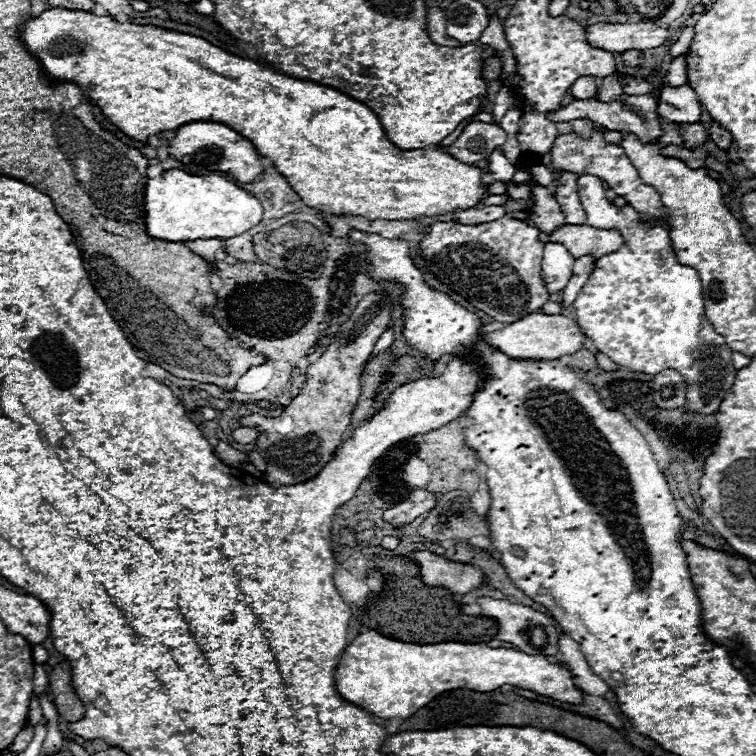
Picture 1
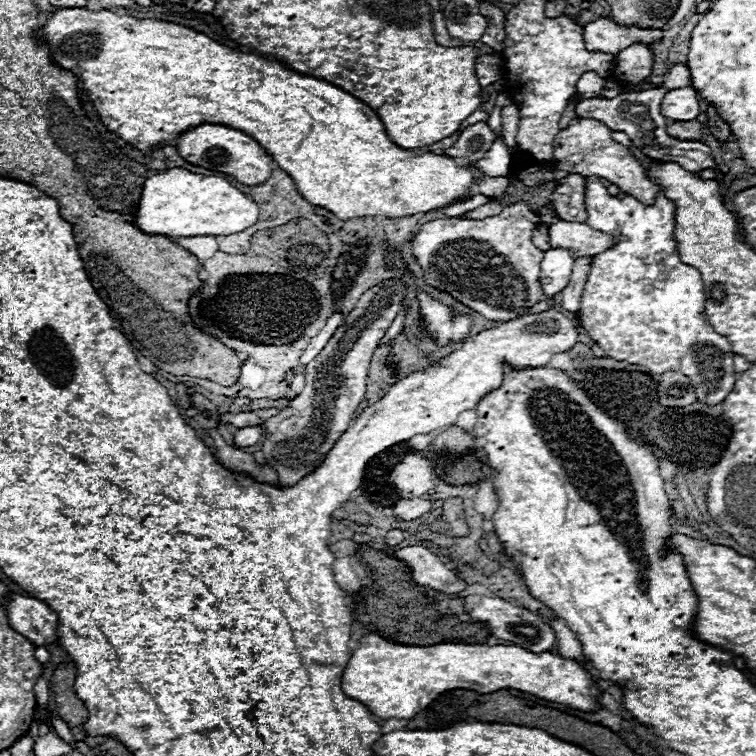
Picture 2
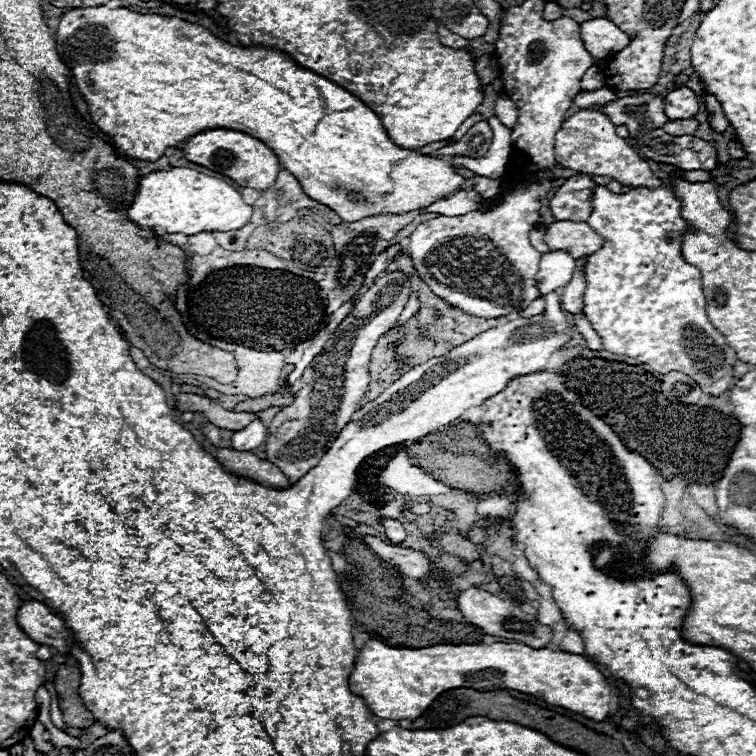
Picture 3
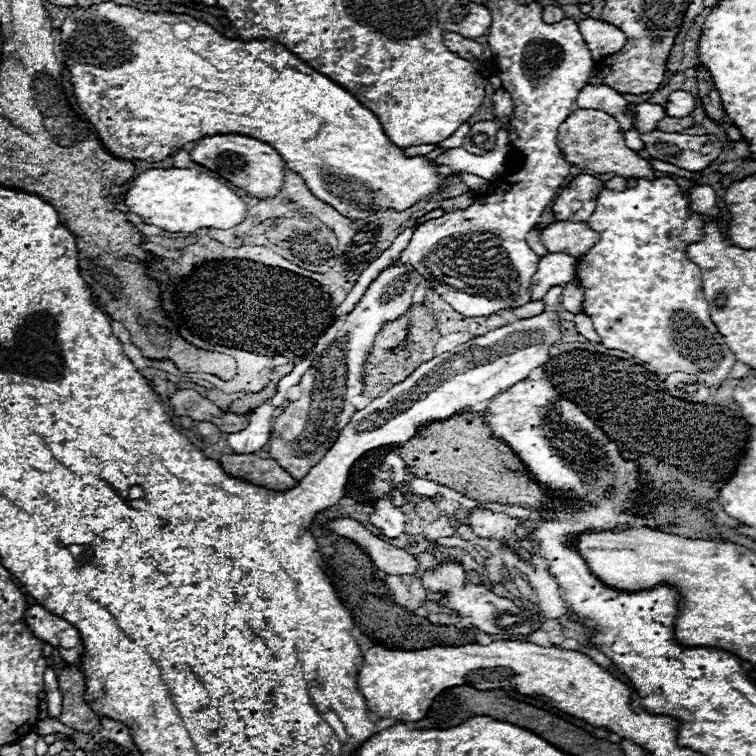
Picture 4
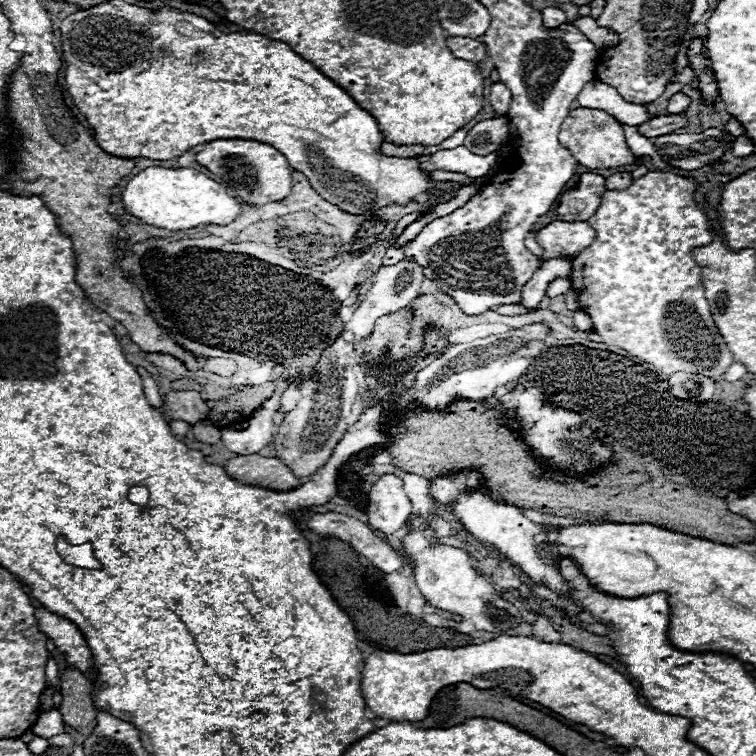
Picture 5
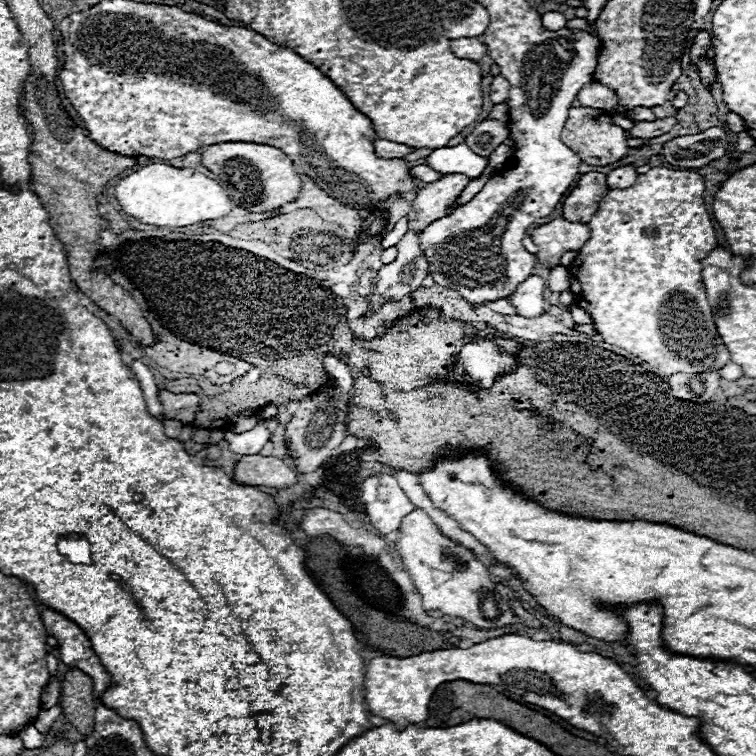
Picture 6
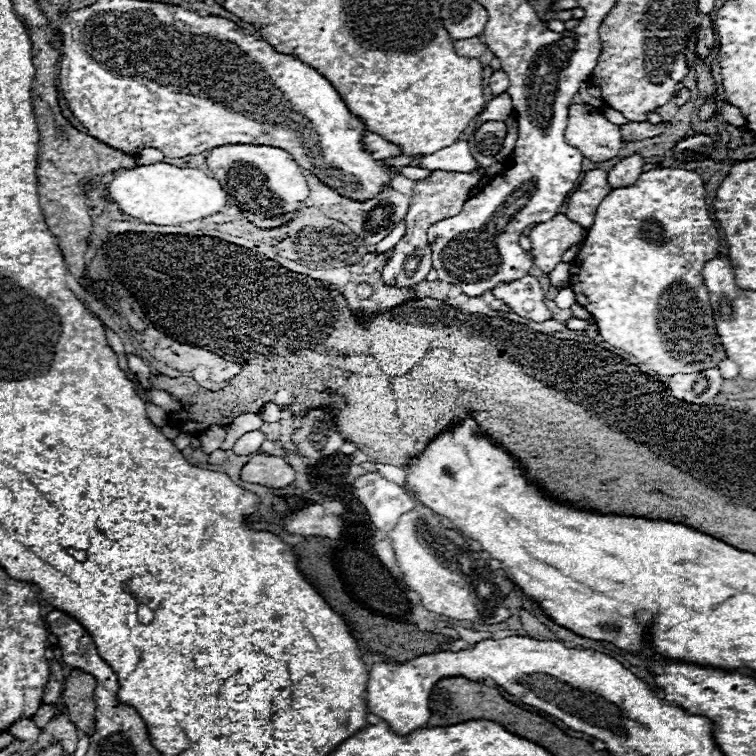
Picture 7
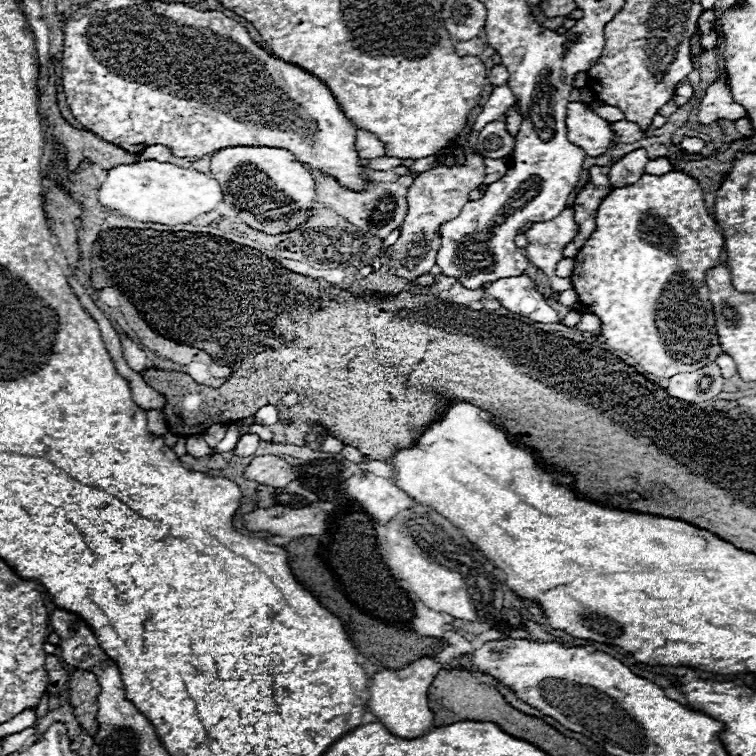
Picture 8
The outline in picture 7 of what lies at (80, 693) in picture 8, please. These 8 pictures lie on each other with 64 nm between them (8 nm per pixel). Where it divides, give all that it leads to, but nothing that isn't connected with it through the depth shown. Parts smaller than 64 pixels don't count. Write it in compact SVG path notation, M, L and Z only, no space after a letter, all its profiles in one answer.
M74 668L66 682L64 682L64 706L68 710L70 720L76 724L86 734L94 734L94 712L96 712L96 702L94 702L94 690L96 690L96 680L92 674L86 674L78 668Z

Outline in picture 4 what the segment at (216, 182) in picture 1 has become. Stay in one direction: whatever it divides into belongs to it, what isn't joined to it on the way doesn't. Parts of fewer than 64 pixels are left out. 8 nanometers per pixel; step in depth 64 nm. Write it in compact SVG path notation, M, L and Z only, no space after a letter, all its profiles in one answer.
M150 168L136 176L134 186L126 192L126 206L132 214L140 216L144 224L154 224L166 232L196 232L198 228L232 228L240 224L246 216L246 206L234 190L224 186L220 180L210 178L208 174L196 174L196 170L188 168Z

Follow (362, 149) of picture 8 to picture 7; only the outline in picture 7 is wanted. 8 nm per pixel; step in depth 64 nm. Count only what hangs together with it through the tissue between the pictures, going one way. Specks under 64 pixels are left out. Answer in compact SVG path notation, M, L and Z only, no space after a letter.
M364 132L364 148L372 154L374 160L384 160L388 156L400 156L400 148L386 142L382 136L372 134L372 132Z

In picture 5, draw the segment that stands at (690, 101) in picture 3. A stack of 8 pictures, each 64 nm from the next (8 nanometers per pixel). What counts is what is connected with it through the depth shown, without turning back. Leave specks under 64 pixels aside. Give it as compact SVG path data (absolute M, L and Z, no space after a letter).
M678 92L678 94L674 94L674 96L670 98L670 102L668 102L668 112L670 112L670 114L680 114L680 112L684 112L688 106L690 106L690 98L688 98L686 94Z

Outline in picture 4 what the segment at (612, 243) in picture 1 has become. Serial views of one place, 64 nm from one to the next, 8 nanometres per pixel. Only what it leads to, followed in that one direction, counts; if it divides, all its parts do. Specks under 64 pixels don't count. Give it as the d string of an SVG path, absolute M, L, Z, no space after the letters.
M552 222L540 232L540 242L550 254L564 252L574 258L586 254L598 238L598 232L594 232L586 222Z

